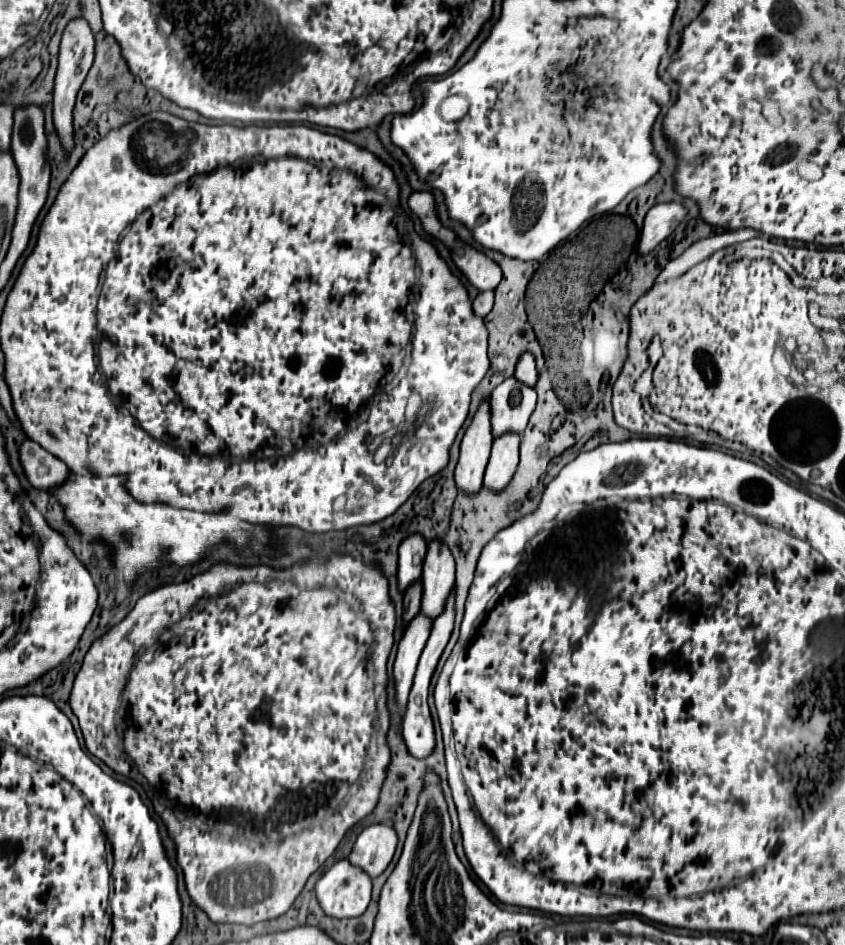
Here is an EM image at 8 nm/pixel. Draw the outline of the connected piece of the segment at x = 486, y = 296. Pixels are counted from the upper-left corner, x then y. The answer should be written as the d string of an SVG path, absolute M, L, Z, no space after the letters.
M481 292L475 300L473 300L473 312L477 316L485 316L489 310L493 308L493 292Z

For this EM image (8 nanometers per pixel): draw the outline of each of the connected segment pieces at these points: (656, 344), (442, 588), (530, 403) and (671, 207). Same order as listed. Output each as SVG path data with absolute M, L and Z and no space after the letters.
M655 335L647 350L648 356L650 358L650 364L657 364L658 360L663 354L660 338Z
M437 540L427 546L423 562L423 600L421 614L431 622L445 610L447 598L455 586L455 560L449 548Z
M507 378L505 382L501 382L489 398L493 438L509 432L517 432L519 436L523 436L529 416L535 410L535 400L535 390L521 384L519 380Z
M681 202L655 204L645 216L645 228L641 230L639 252L651 252L661 240L665 240L677 224L687 216L687 208Z

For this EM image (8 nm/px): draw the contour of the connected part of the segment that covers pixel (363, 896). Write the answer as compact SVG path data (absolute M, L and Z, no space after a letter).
M337 860L315 884L315 896L325 916L361 916L371 900L371 878L349 860Z

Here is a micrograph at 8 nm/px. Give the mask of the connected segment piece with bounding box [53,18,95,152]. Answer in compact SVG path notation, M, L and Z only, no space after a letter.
M73 20L63 32L61 40L61 52L59 52L59 68L57 68L57 78L55 78L55 94L53 94L53 122L57 136L61 140L61 146L65 152L71 152L75 148L73 142L73 106L75 106L75 96L77 90L81 88L91 64L93 64L93 34L91 28L85 20Z

